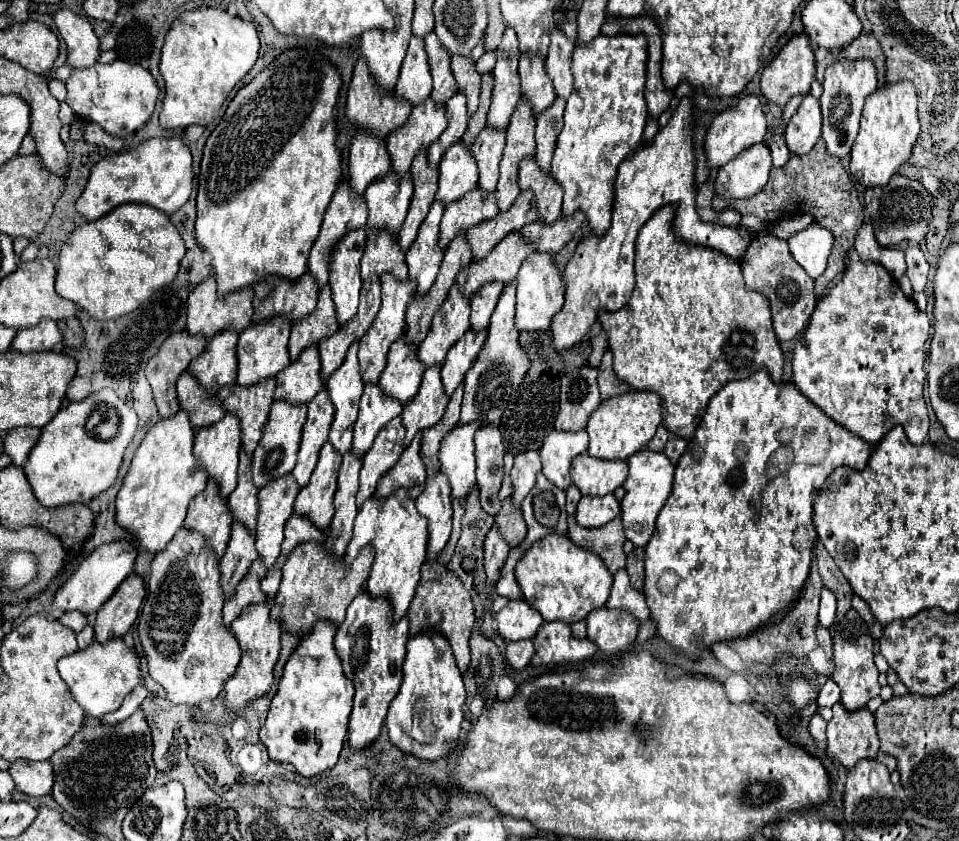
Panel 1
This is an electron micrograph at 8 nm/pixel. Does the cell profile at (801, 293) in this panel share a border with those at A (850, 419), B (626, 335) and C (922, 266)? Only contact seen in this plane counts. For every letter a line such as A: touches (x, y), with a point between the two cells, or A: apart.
A: touches (808, 319)
B: touches (764, 296)
C: apart

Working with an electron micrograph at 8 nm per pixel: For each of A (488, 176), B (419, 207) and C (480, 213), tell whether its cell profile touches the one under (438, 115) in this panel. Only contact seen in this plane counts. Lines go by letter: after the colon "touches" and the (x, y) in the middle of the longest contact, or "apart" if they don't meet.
A: apart
B: touches (415, 158)
C: apart

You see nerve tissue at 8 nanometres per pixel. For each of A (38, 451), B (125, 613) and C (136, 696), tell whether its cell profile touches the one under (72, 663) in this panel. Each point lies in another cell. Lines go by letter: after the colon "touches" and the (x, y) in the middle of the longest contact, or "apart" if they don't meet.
A: apart
B: touches (107, 640)
C: touches (122, 702)

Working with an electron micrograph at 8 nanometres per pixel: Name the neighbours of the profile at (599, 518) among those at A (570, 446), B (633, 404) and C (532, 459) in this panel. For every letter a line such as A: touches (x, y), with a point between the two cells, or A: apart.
A: apart
B: apart
C: apart

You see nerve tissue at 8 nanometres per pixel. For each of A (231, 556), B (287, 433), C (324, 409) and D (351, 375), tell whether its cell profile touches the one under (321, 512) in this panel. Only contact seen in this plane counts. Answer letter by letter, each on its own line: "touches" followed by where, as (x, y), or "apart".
A: apart
B: apart
C: touches (315, 466)
D: touches (334, 448)

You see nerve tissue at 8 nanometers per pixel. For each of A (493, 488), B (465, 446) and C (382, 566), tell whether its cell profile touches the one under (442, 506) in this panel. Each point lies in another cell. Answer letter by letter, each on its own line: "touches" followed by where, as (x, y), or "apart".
A: apart
B: touches (448, 484)
C: touches (426, 528)

